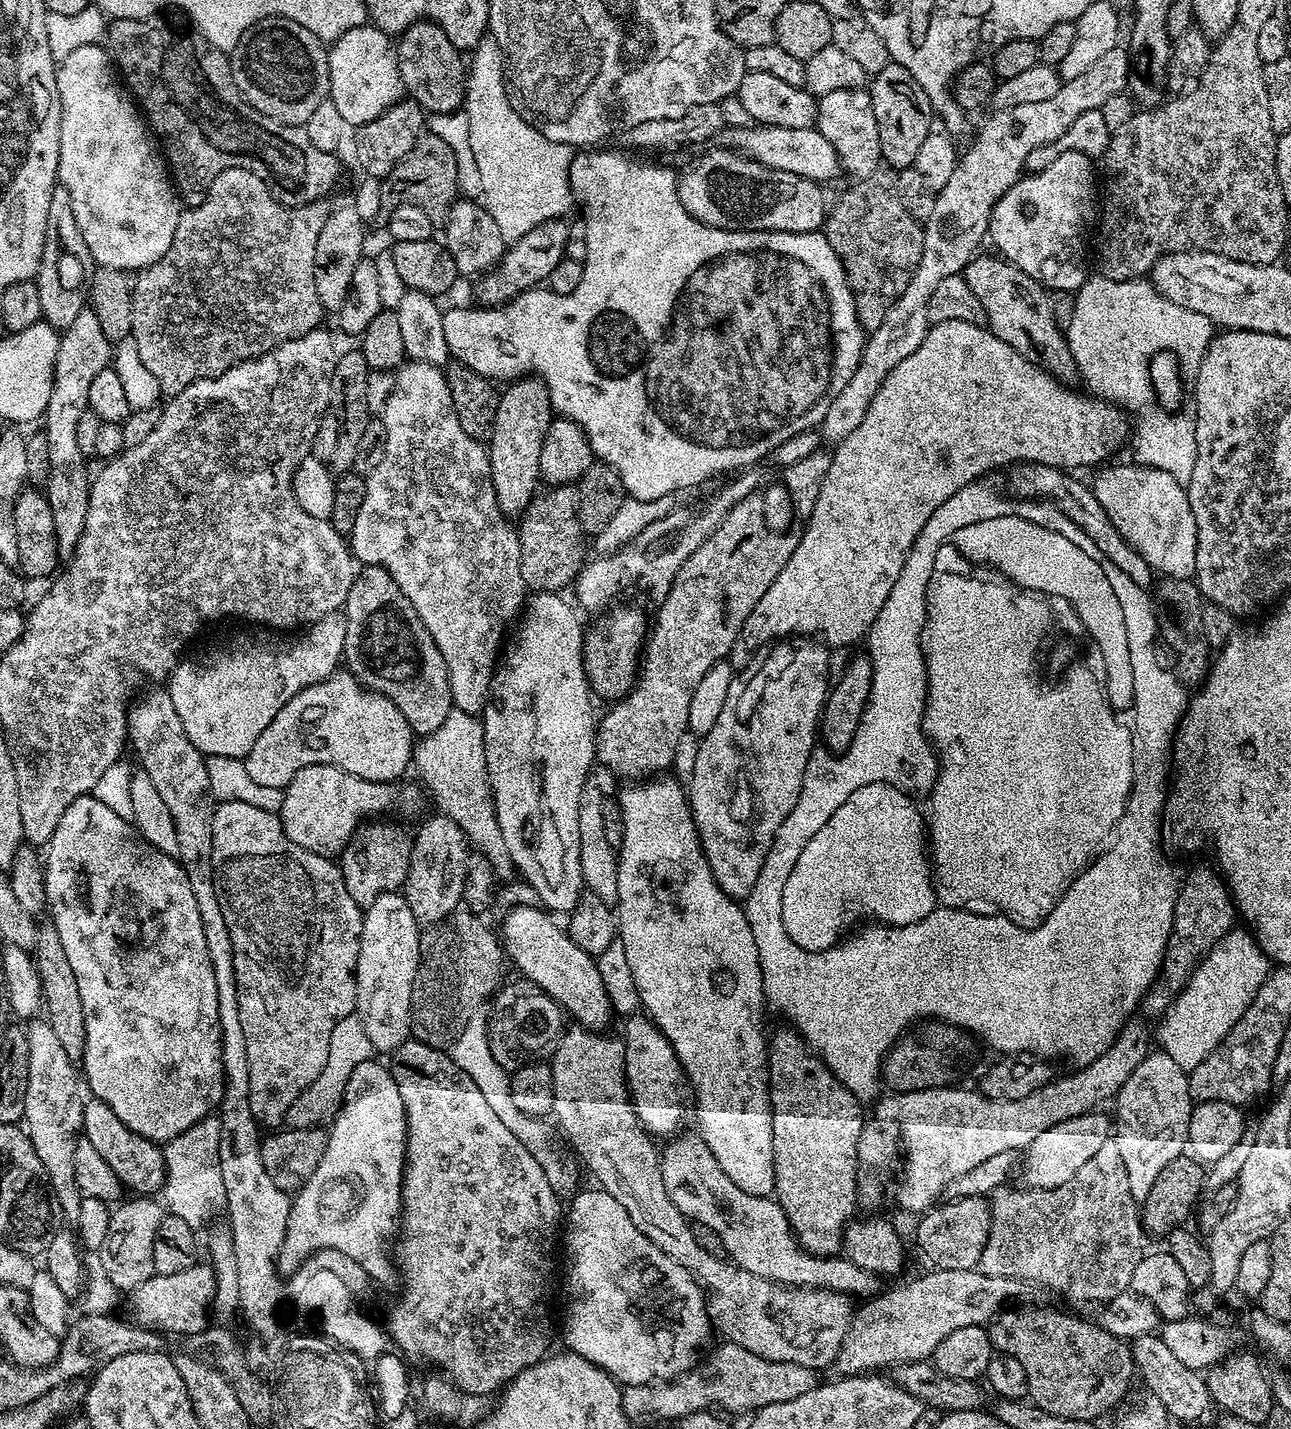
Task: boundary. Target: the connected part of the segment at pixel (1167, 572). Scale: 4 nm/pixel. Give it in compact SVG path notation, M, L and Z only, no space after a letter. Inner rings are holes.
M1135 462L1108 467L1097 471L1101 472L1097 474L1096 481L1091 481L1090 487L1102 510L1106 510L1114 530L1118 530L1124 541L1151 566L1153 573L1169 580L1193 579L1198 558L1198 526L1194 526L1194 510L1190 510L1187 487L1179 484L1172 474Z

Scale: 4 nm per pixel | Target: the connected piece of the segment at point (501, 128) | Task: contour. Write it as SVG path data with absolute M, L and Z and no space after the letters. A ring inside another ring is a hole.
M491 34L485 35L471 56L466 68L468 89L464 91L462 105L462 110L470 118L470 148L474 150L478 170L482 173L482 203L487 208L490 218L494 218L498 230L502 230L505 241L511 242L522 238L539 224L545 224L547 220L561 219L565 215L563 212L568 207L573 207L570 166L574 148L571 144L552 142L517 112L504 79L504 51Z

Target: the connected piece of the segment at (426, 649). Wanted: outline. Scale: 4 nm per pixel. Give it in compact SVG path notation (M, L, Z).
M366 564L359 569L354 586L350 586L350 594L344 603L342 615L346 622L343 663L347 671L364 687L390 698L390 702L394 702L394 706L402 710L406 722L417 737L421 738L438 730L454 708L448 667L434 638L430 636L430 630L426 630L422 618L418 618L418 610L414 610L410 598L402 594L398 582L394 582L384 565Z

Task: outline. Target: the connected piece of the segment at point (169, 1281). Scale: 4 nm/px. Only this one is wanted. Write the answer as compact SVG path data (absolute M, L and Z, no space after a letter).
M197 1262L186 1270L178 1270L178 1274L146 1278L142 1286L127 1293L131 1319L143 1328L156 1329L163 1334L177 1332L180 1338L198 1334L209 1327L215 1285L216 1275L208 1262Z

